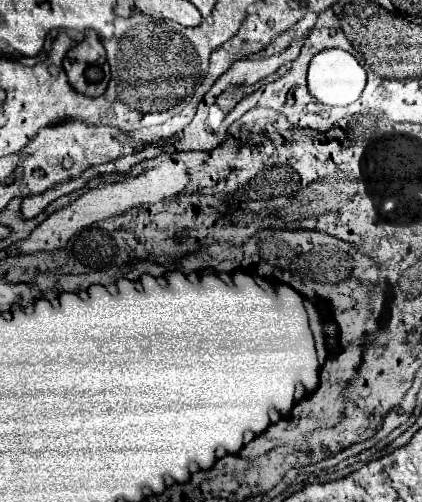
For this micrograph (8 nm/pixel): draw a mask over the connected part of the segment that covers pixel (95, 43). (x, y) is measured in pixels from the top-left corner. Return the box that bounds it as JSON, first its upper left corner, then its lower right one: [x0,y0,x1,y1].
[64,30,110,96]

